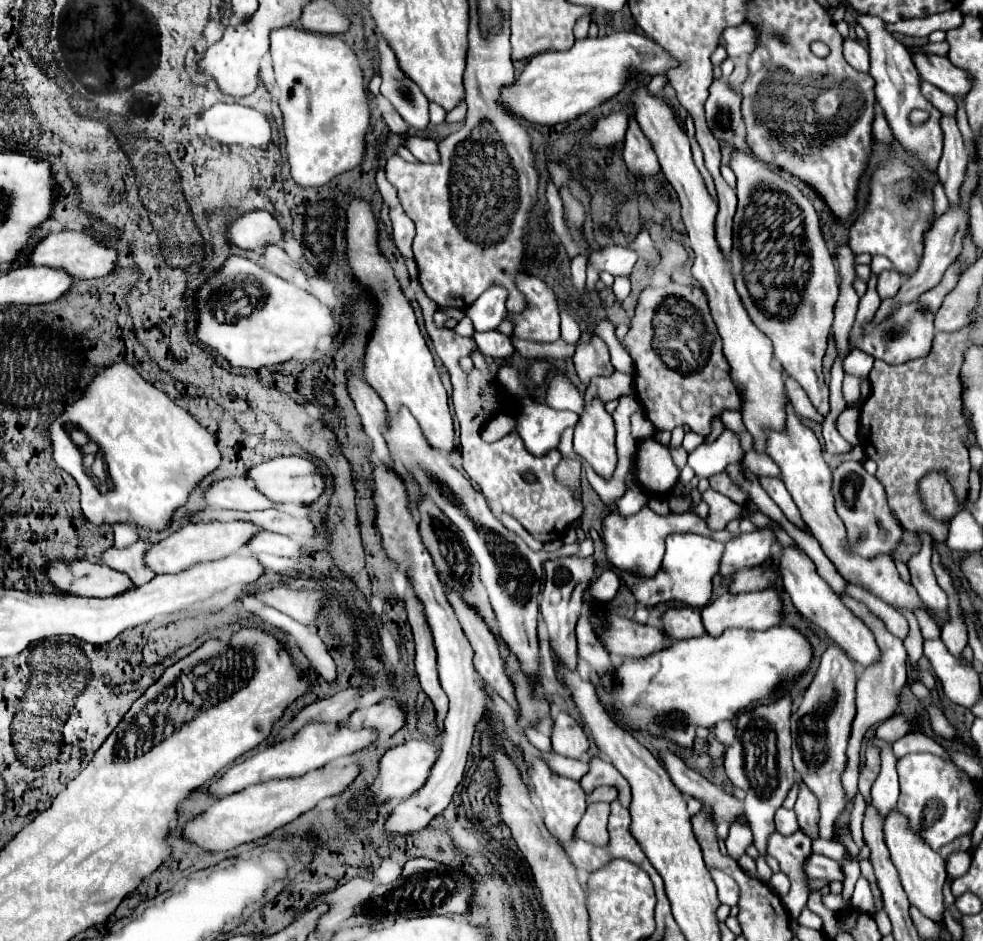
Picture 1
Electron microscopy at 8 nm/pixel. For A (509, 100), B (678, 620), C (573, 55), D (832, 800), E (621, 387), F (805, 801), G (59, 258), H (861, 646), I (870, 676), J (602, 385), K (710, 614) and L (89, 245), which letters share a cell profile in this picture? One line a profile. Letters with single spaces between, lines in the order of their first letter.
A C
B
D
E J
F
G L
H
I
K

